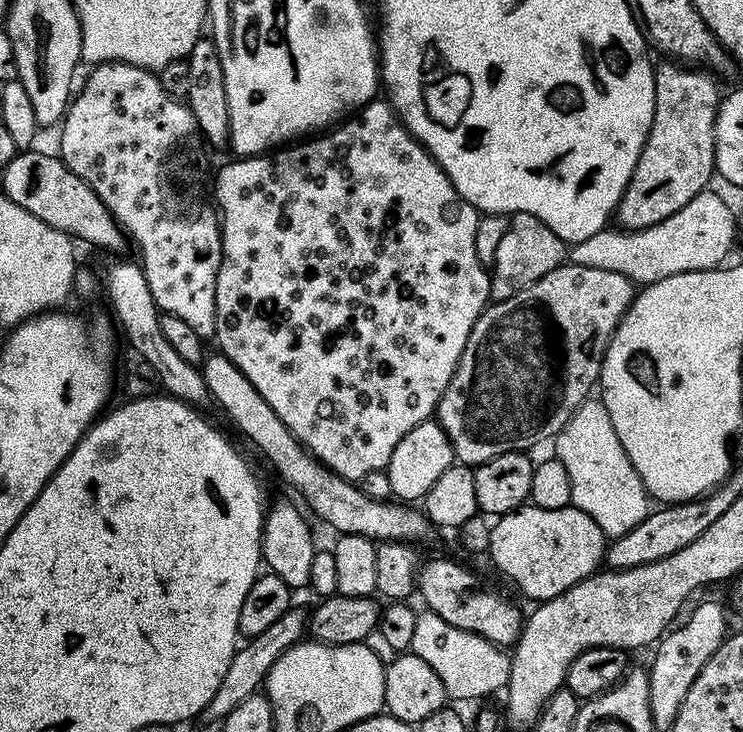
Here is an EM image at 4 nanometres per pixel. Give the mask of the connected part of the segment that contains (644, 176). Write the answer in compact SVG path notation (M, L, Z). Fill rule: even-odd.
M676 62L655 65L656 95L652 102L652 125L650 134L638 154L638 166L630 174L630 182L615 210L614 220L621 229L637 232L658 222L666 222L670 214L678 214L690 198L705 191L714 180L716 172L716 112L720 109L722 91L716 85L717 77L708 70L697 70L692 66L681 66Z

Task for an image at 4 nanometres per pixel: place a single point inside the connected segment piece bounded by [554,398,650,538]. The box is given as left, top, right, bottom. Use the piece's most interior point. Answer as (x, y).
(603, 483)

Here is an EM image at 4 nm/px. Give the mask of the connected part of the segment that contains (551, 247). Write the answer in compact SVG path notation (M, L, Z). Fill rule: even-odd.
M517 212L508 221L506 235L498 246L498 254L494 254L494 262L490 266L492 277L493 301L505 300L522 290L529 288L534 282L538 282L550 270L554 270L558 265L565 263L566 245L546 222L534 218L534 214Z

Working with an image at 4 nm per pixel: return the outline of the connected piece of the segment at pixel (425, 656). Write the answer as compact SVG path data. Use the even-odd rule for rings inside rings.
M424 610L417 615L414 642L410 650L422 658L422 662L427 662L438 678L442 678L442 686L446 686L449 701L476 700L499 688L500 691L507 689L512 669L511 655L478 634L450 626L450 622L446 622L446 618L438 618L438 614Z

